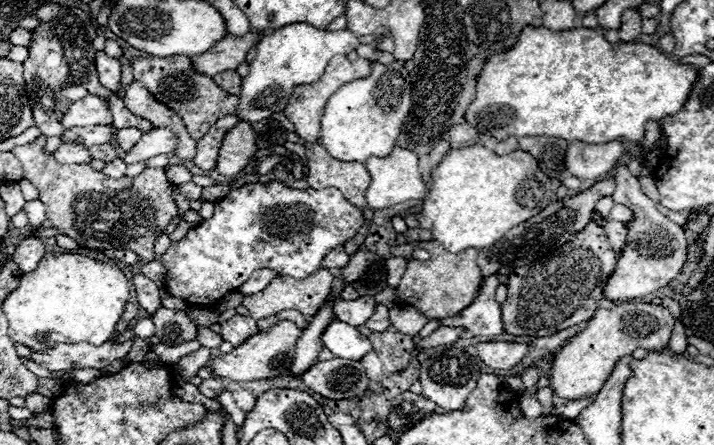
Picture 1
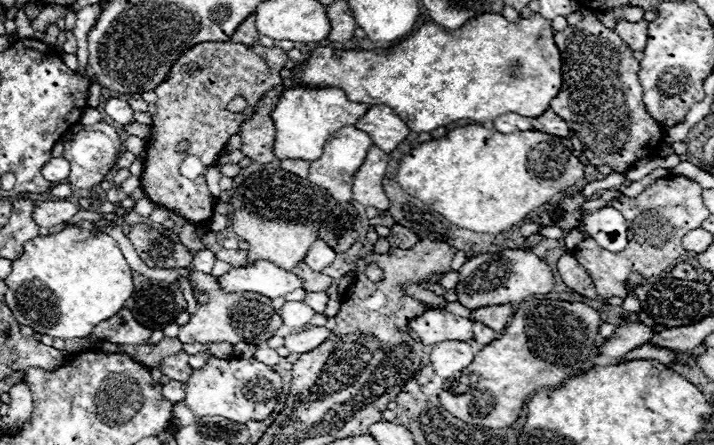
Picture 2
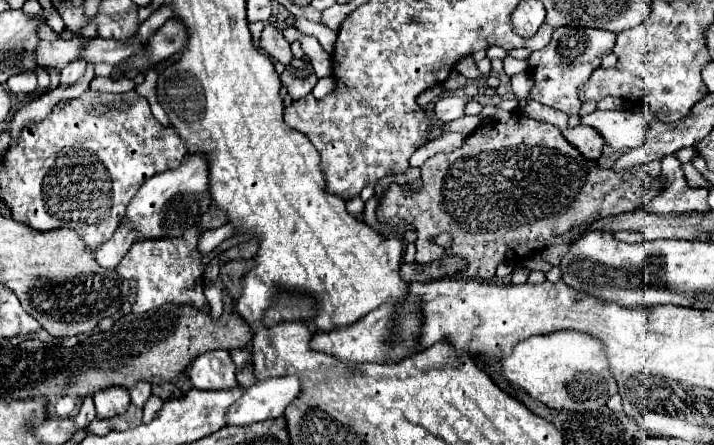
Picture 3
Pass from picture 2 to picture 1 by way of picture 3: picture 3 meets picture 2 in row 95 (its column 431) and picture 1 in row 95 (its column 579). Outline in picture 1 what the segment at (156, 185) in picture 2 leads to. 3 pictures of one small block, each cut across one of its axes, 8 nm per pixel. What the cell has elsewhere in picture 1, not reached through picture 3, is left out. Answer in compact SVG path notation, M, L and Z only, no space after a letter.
M180 54L176 58L142 56L136 62L132 62L132 72L134 72L134 80L144 82L144 86L148 86L148 92L160 104L164 104L170 110L176 110L176 114L180 114L180 118L184 120L184 126L188 128L188 132L194 140L200 140L218 118L222 118L226 114L234 114L240 104L238 96L232 96L232 94L220 90L212 78L196 72L190 58L184 58Z

